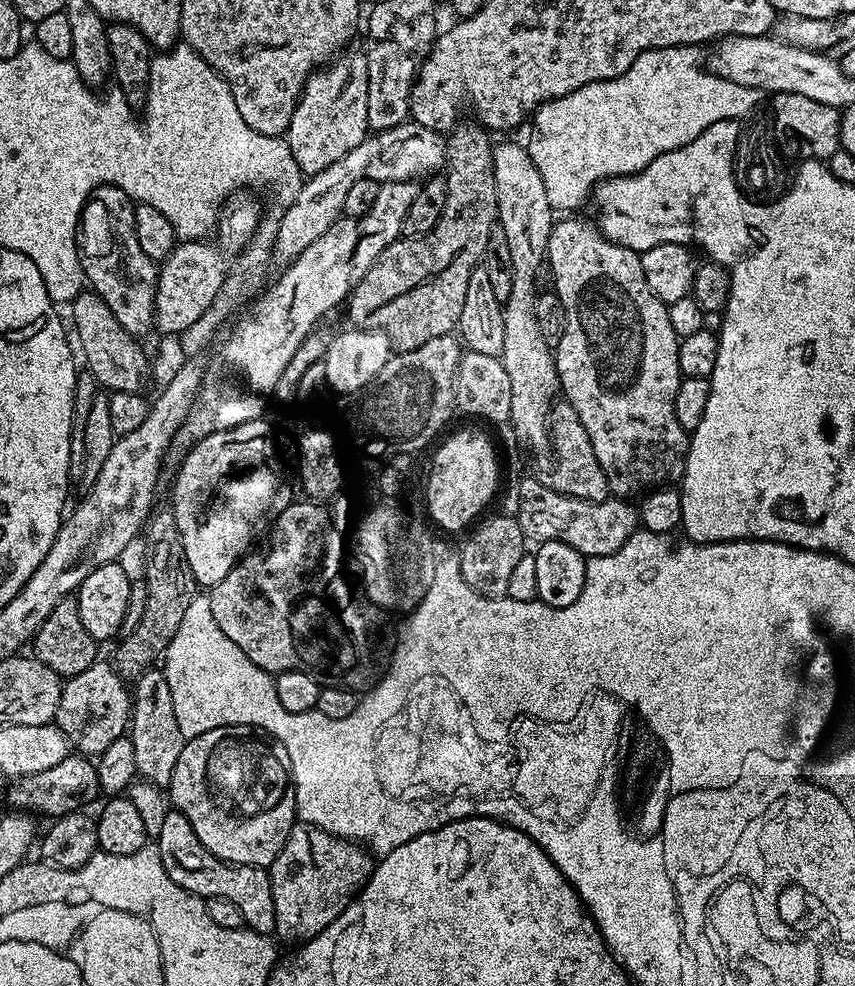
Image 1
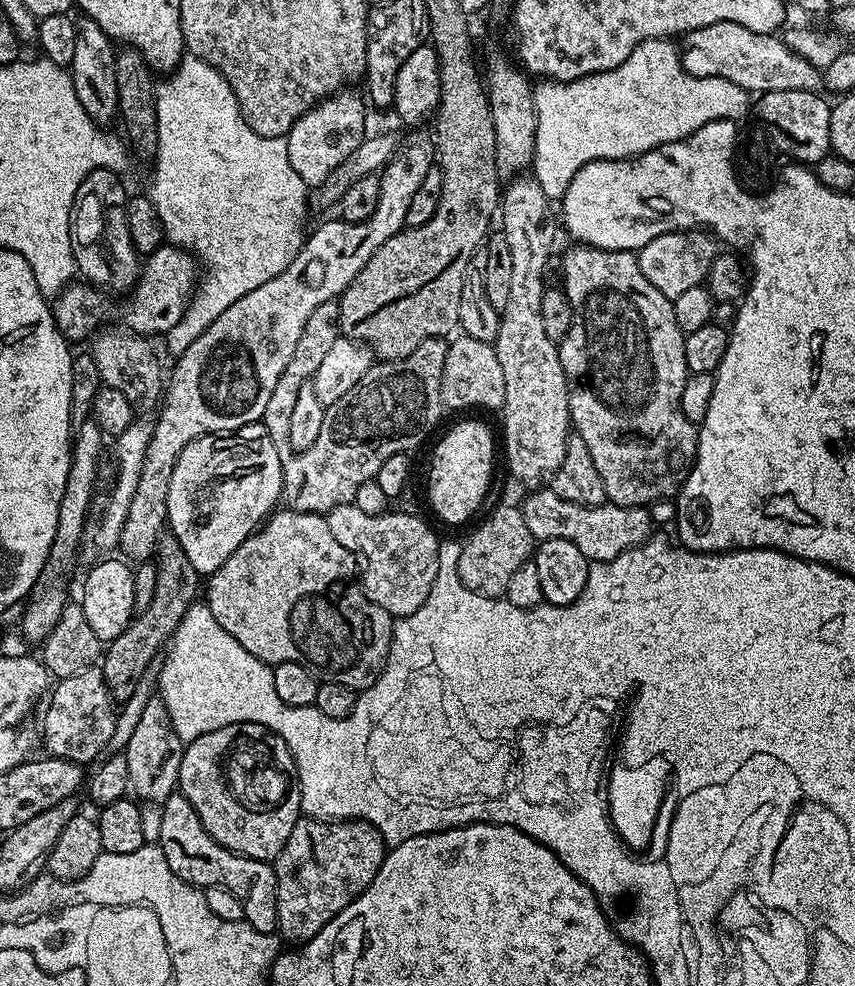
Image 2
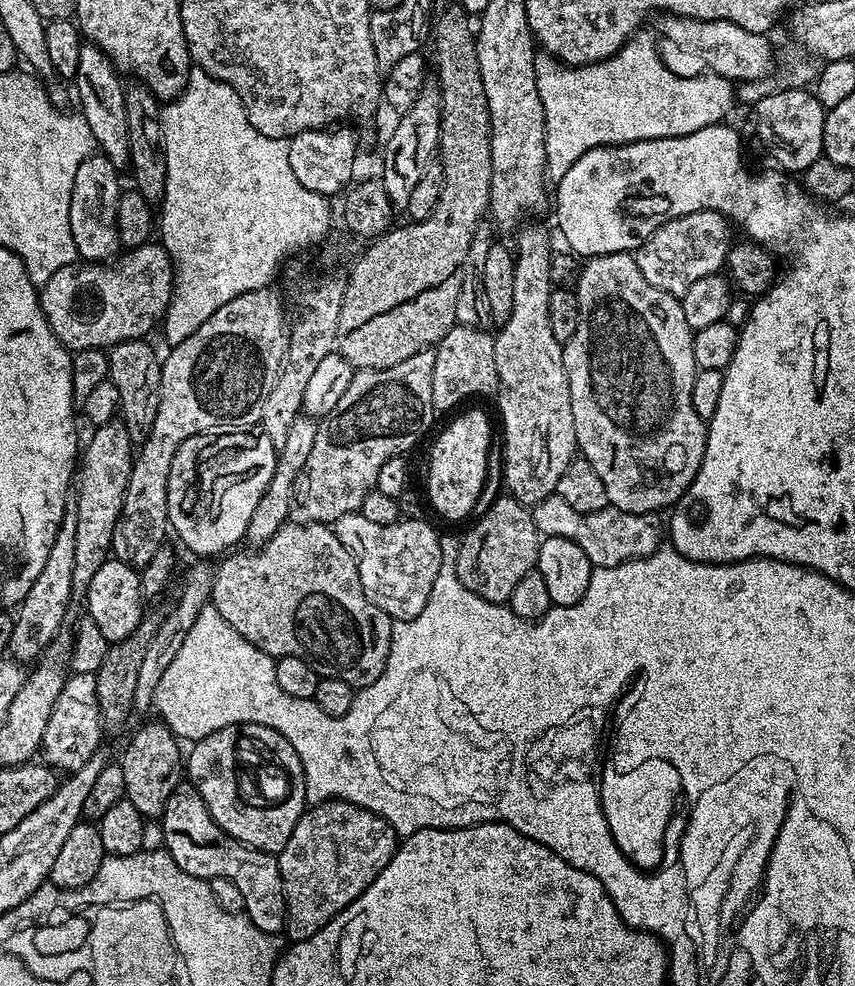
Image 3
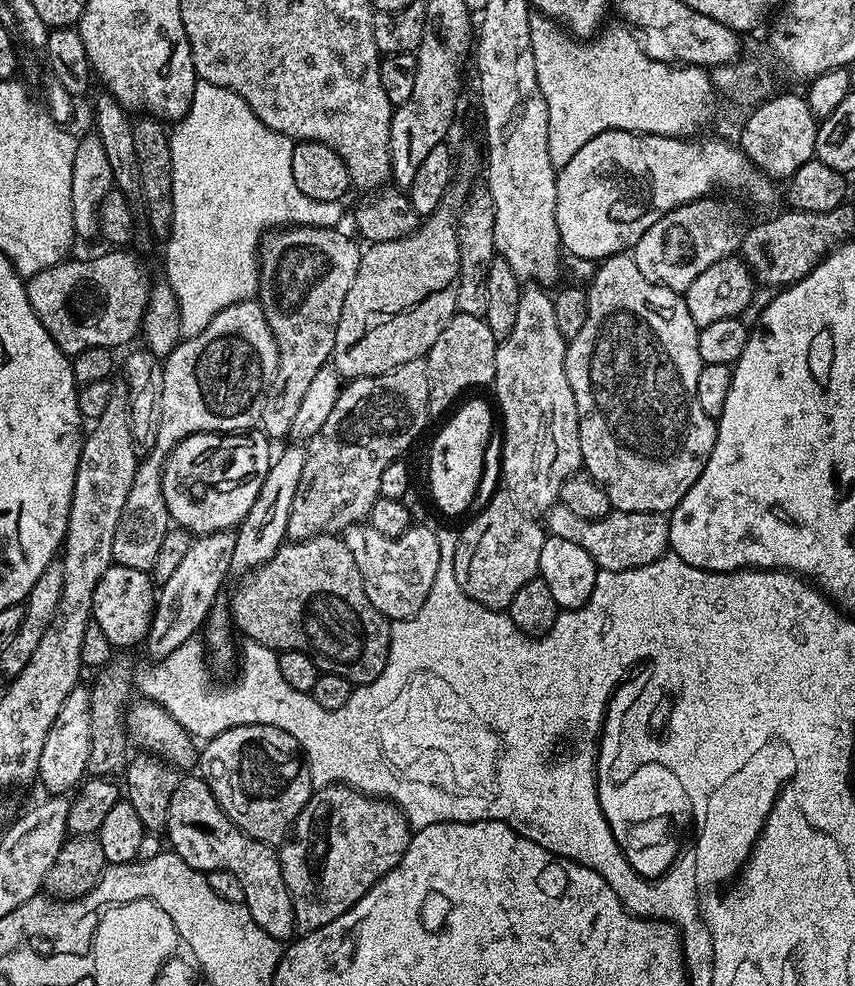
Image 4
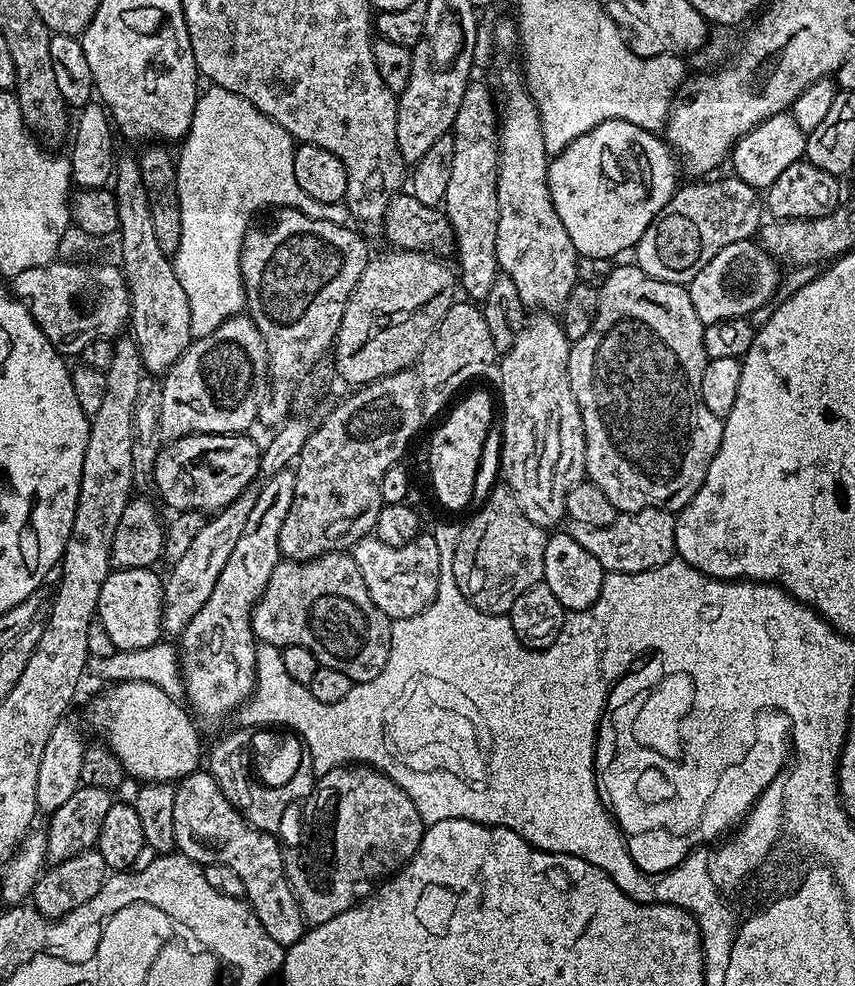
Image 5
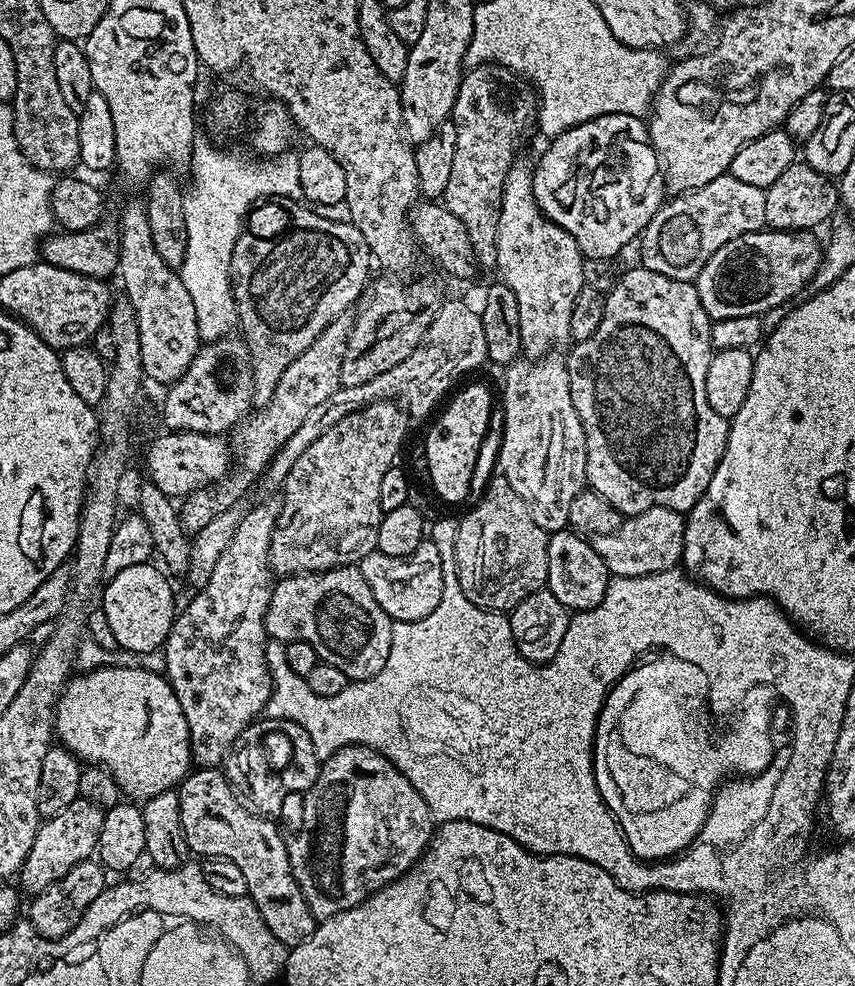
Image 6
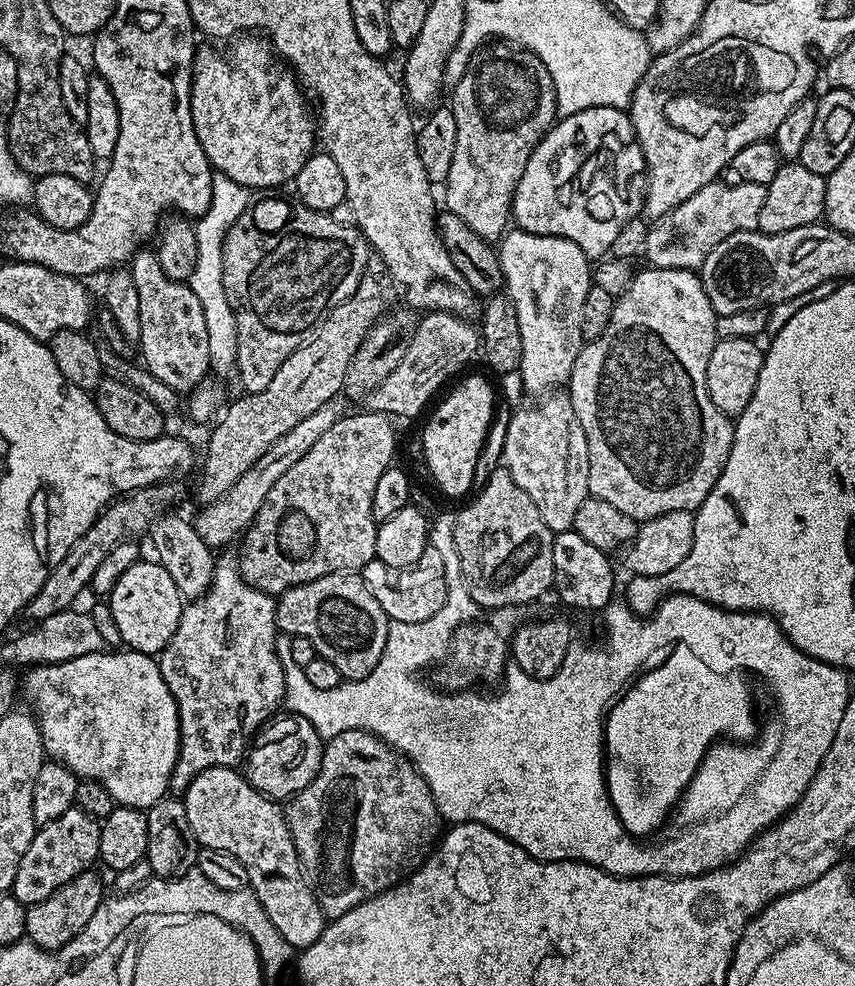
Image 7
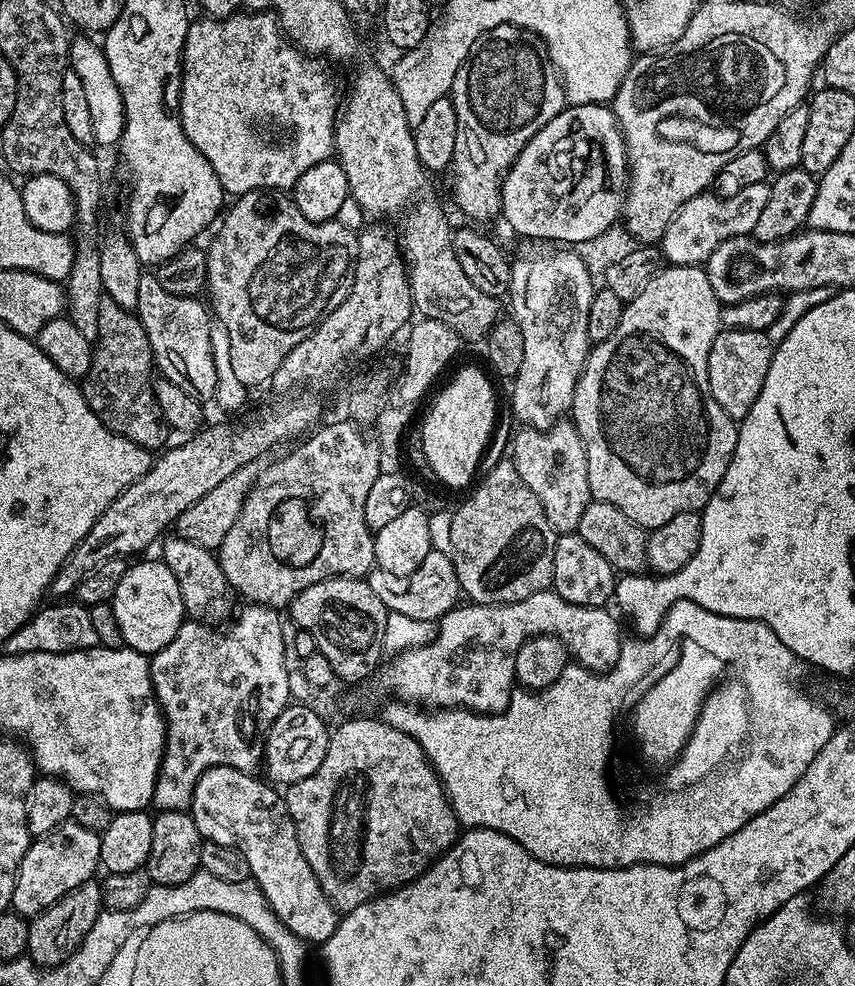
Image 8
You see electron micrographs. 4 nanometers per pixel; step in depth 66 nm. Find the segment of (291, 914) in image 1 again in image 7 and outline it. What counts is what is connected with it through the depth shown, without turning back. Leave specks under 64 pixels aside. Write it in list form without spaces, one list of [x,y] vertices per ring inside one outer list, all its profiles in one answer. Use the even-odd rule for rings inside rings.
[[[346,730],[345,733],[338,734],[337,737],[329,739],[324,745],[322,754],[321,769],[317,776],[301,792],[292,796],[286,804],[286,815],[288,817],[288,828],[294,838],[296,853],[300,855],[300,867],[304,870],[304,878],[316,893],[316,901],[319,902],[325,917],[335,918],[354,910],[362,902],[366,902],[371,896],[376,896],[379,892],[384,892],[388,888],[393,888],[405,879],[411,872],[416,871],[428,858],[430,849],[439,841],[442,835],[442,817],[436,808],[434,798],[426,786],[419,772],[413,766],[411,760],[407,760],[395,748],[392,748],[384,740],[380,740],[372,732],[362,730]]]

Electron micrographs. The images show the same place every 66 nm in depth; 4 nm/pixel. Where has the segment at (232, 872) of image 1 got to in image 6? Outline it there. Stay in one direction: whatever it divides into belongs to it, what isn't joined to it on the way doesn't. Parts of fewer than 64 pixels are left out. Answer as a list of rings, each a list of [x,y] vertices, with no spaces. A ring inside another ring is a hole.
[[[200,766],[189,771],[188,775],[180,781],[178,791],[182,812],[182,834],[186,834],[189,853],[196,855],[197,852],[200,858],[221,856],[234,862],[234,866],[238,866],[238,870],[242,870],[242,875],[246,877],[248,895],[258,906],[258,910],[262,914],[262,922],[266,922],[266,926],[270,926],[270,930],[273,932],[274,938],[278,938],[278,942],[291,946],[310,938],[318,921],[316,915],[310,910],[310,906],[306,906],[306,898],[294,878],[290,866],[290,844],[287,839],[284,841],[283,834],[276,829],[277,821],[266,815],[261,815],[249,807],[245,801],[244,805],[239,800],[241,797],[238,795],[237,789],[230,783],[227,775],[216,766]]]

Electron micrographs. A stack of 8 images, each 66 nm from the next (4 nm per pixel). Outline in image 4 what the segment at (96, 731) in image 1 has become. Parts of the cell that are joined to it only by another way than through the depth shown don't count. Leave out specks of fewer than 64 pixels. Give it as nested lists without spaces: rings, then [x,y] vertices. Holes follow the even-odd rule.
[[[78,686],[66,694],[66,702],[62,702],[58,710],[58,718],[54,726],[50,726],[50,734],[46,734],[46,742],[42,745],[42,758],[38,758],[38,784],[45,788],[45,793],[63,796],[77,789],[85,779],[90,758],[90,692],[87,687]]]

